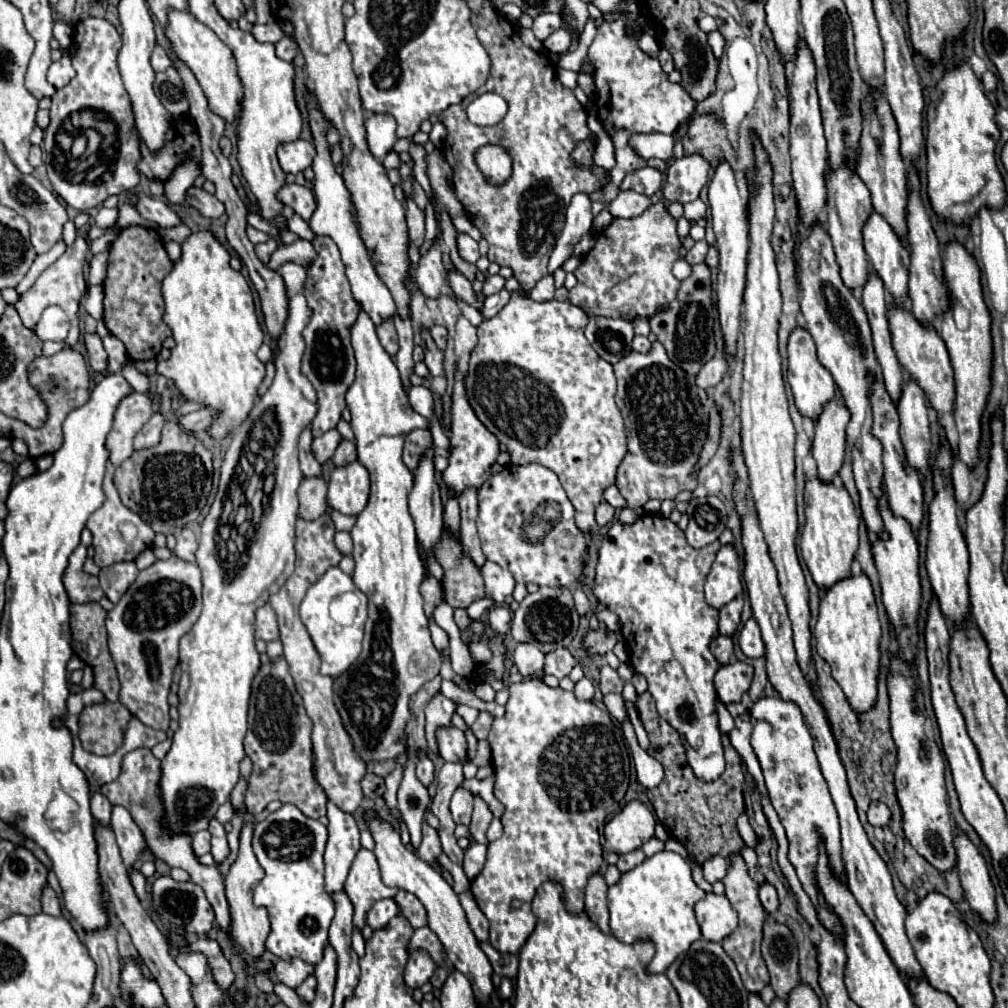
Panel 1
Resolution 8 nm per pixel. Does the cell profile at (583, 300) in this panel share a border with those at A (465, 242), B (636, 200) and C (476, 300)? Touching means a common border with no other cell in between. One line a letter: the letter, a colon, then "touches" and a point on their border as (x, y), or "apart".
A: apart
B: touches (637, 215)
C: apart

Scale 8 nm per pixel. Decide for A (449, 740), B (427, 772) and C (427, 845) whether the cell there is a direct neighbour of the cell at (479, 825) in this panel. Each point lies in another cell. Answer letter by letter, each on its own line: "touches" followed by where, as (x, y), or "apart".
A: apart
B: apart
C: apart

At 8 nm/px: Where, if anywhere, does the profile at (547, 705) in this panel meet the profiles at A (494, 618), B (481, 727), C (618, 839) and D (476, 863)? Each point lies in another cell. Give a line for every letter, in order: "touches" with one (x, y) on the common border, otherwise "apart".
A: apart
B: touches (490, 729)
C: touches (611, 814)
D: touches (483, 863)

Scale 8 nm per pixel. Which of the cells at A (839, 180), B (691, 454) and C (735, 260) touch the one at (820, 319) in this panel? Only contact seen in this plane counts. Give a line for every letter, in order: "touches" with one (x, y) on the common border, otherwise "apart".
A: touches (835, 260)
B: apart
C: apart

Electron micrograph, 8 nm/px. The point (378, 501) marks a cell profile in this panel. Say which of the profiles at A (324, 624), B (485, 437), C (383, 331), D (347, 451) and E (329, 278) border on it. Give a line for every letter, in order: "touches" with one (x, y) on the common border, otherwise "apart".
A: touches (364, 624)
B: touches (449, 442)
C: touches (381, 343)
D: touches (356, 450)
E: touches (352, 355)

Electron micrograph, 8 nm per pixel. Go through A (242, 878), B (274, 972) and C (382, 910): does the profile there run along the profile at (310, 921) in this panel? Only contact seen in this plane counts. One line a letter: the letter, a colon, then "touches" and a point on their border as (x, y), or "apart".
A: touches (257, 885)
B: touches (298, 958)
C: apart

